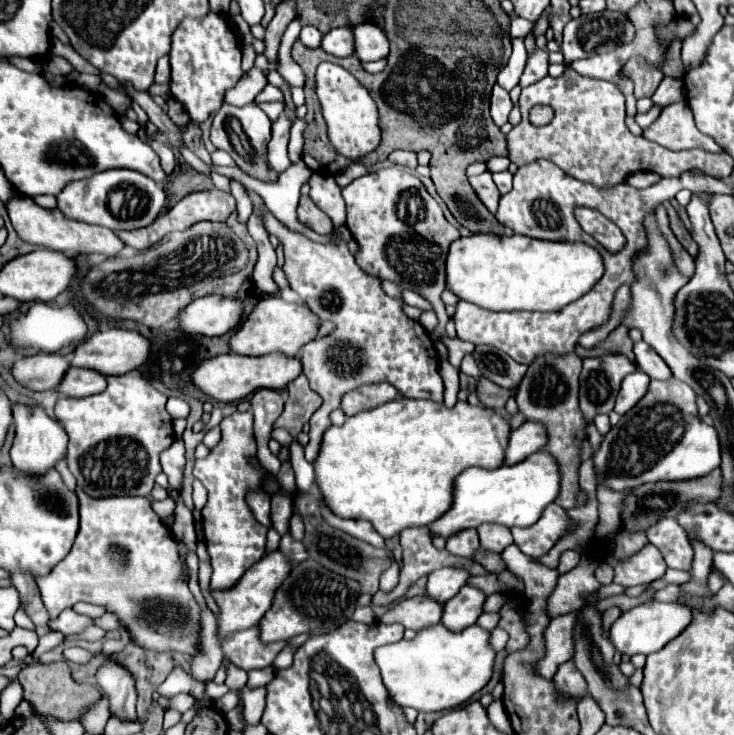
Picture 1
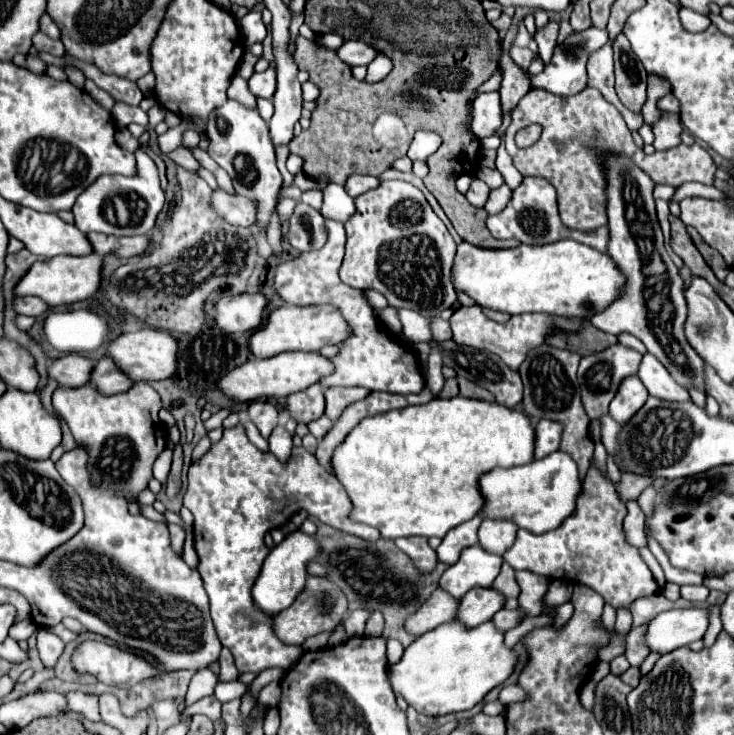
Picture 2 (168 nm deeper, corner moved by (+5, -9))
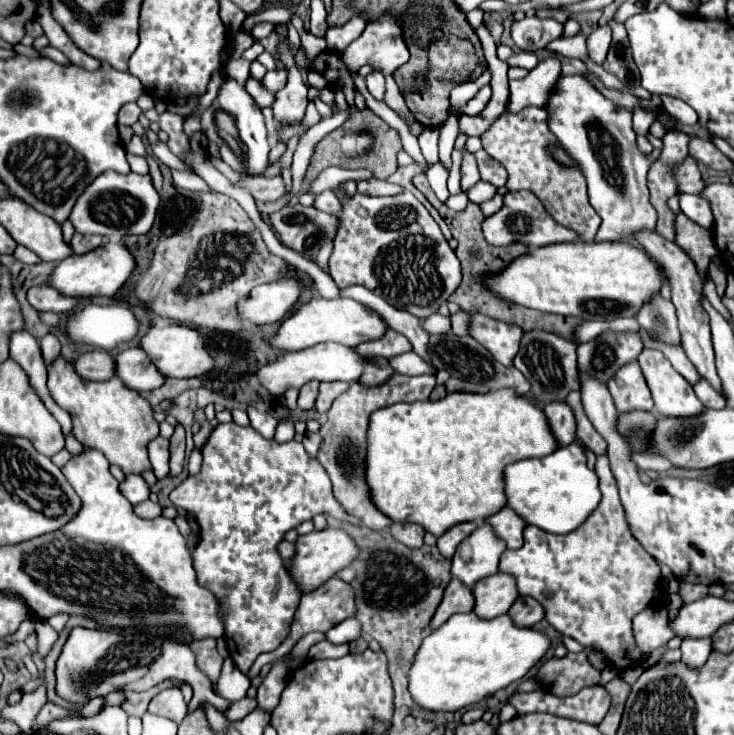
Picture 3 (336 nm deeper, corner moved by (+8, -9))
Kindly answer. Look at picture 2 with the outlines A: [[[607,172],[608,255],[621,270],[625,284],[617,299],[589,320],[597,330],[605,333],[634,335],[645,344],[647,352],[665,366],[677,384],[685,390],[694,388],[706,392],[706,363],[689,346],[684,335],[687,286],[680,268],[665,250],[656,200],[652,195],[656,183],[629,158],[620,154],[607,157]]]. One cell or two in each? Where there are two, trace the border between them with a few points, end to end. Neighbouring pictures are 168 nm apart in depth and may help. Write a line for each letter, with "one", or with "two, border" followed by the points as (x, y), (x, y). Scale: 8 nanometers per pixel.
A: one

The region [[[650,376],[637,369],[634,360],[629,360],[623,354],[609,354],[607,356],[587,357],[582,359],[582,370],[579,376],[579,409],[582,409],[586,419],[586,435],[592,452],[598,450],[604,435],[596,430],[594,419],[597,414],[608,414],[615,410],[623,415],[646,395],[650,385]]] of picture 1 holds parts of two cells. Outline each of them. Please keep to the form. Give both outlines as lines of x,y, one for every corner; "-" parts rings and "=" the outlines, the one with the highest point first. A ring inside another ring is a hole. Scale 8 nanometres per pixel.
609,354
607,356
587,357
582,359
582,370
579,376
579,409
582,409
583,418
586,419
586,435
592,452
598,450
604,435
596,430
594,419
597,414
608,414
615,408
617,394
622,385
622,379
637,370
634,360
629,360
623,354
=
639,369
631,372
629,376
625,376
622,379
622,385
613,410
620,415
626,414
646,395
650,381
650,376
643,374

